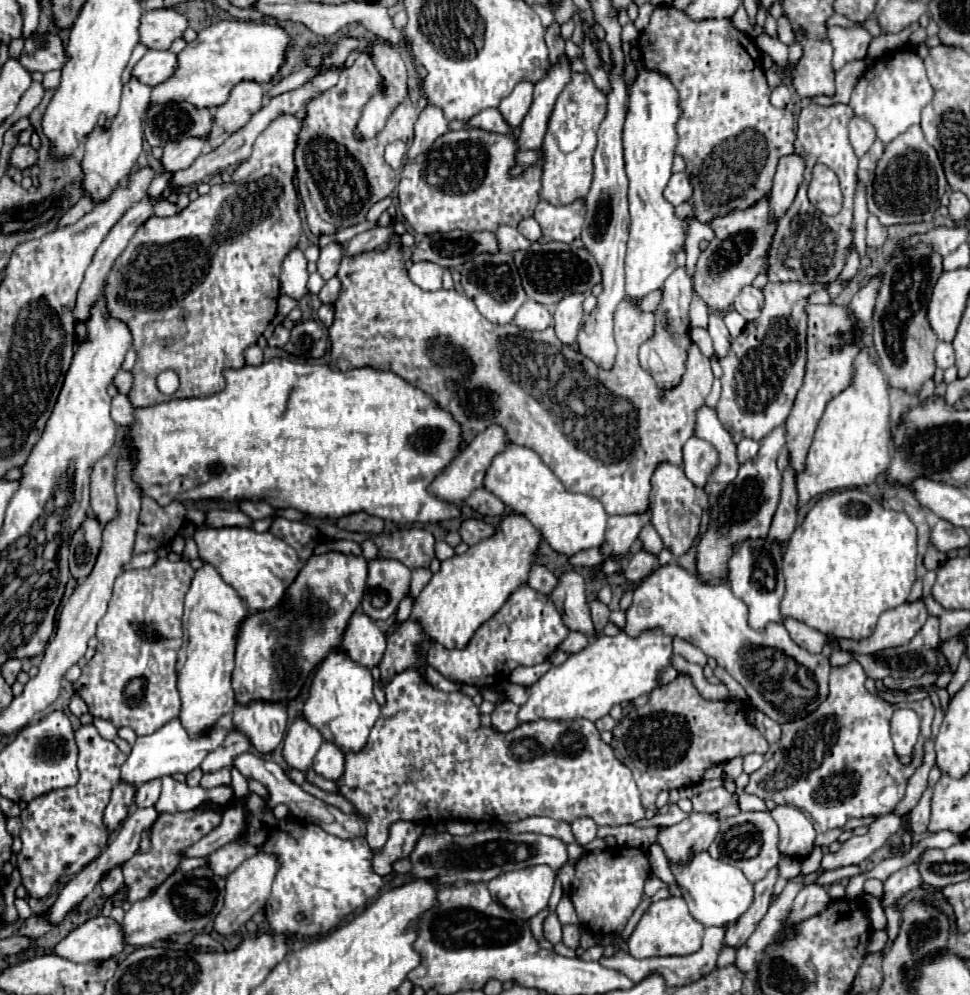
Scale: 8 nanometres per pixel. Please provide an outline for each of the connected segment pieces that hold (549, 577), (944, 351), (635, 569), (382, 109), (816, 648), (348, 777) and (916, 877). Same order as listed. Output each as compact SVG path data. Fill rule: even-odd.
M534 564L532 570L530 570L530 580L528 580L528 586L542 592L542 594L550 594L558 584L558 578L544 566L540 564Z
M940 342L938 348L936 348L936 354L934 354L934 360L936 360L936 366L946 370L954 364L954 350L952 350L952 344L948 342Z
M640 550L638 554L634 554L626 566L624 566L624 576L628 582L638 584L642 582L642 578L646 578L652 570L656 568L656 558L644 550Z
M376 40L376 42L370 46L370 58L372 58L372 62L374 62L374 66L376 66L380 78L382 78L382 90L380 90L378 94L374 94L374 96L370 98L370 102L366 102L366 106L362 108L362 114L360 114L360 118L358 118L358 126L354 128L354 136L356 136L358 140L368 140L368 138L376 136L376 134L384 128L384 124L386 124L386 120L390 118L392 110L394 110L400 102L404 102L404 100L408 98L408 74L406 74L406 66L404 66L400 54L398 54L388 42Z
M786 618L784 620L786 630L790 632L790 636L794 638L794 642L802 648L806 648L808 652L822 652L822 648L830 642L830 638L826 638L826 634L806 626L804 622L798 622L794 618Z
M412 668L398 674L398 676L394 676L392 682L388 686L384 686L384 692L386 692L386 706L382 706L380 718L374 724L372 732L370 732L366 748L360 750L358 754L346 754L346 772L338 780L342 796L348 798L356 806L358 816L362 816L368 824L368 838L366 840L368 840L372 850L380 850L384 846L384 842L388 840L388 826L396 820L412 820L412 822L420 822L426 828L434 828L438 824L446 824L448 820L502 822L502 824L506 824L506 822L524 820L528 816L548 816L548 818L558 818L558 820L568 822L568 824L572 824L578 818L588 816L596 822L596 826L622 826L622 824L632 824L632 822L644 818L644 808L640 804L640 794L638 794L636 782L632 778L632 772L622 762L616 760L614 750L608 744L602 742L600 732L596 730L594 722L590 722L590 720L572 720L572 722L566 722L566 720L538 720L538 722L532 722L532 724L522 724L522 726L518 726L516 730L512 730L508 734L498 734L492 728L482 728L480 726L480 712L474 706L472 698L468 698L460 690L452 692L452 694L446 694L446 692L434 688L432 684L428 684L420 676L420 672L416 672Z
M910 864L898 872L894 872L886 882L884 882L884 894L880 898L880 904L886 908L886 906L892 906L896 904L908 890L916 888L918 884L922 882L920 878L920 872L918 872L918 866L916 864Z

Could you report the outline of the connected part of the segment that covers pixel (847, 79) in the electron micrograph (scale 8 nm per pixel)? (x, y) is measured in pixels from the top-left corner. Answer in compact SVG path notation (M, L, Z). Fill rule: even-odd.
M865 59L854 60L846 64L838 74L836 74L836 92L832 96L814 96L812 102L818 102L822 106L830 106L834 102L842 102L848 104L850 102L850 94L858 82L858 78L864 74L868 67Z

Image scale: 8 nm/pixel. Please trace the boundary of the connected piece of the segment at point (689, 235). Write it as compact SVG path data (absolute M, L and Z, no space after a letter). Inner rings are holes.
M696 218L686 224L686 256L688 256L686 266L688 266L688 274L692 274L696 268L696 260L700 256L700 248L698 248L700 240L711 241L713 238L714 230L710 230L710 226L706 226L706 224L700 224Z

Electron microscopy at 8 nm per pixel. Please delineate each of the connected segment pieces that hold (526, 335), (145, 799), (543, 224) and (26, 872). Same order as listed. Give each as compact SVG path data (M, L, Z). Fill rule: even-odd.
M400 236L394 238L394 242L390 244L388 250L372 250L372 252L364 252L358 258L342 258L340 270L338 270L338 278L342 280L342 292L340 298L334 302L334 324L328 328L330 332L330 358L334 362L334 366L338 370L352 370L352 368L362 368L362 366L370 366L376 370L390 370L394 374L398 374L400 378L404 378L406 382L410 382L412 386L418 386L424 394L430 394L430 398L434 398L434 402L438 402L438 406L442 406L442 410L450 410L450 414L454 414L454 420L462 426L462 448L468 446L482 430L486 430L492 424L502 426L502 430L506 432L506 440L520 444L520 446L528 446L534 452L538 452L538 456L544 460L544 464L558 476L558 480L566 486L566 490L570 492L578 492L578 494L588 494L594 496L602 502L606 514L638 514L638 510L646 510L646 506L650 504L650 476L654 472L654 468L660 462L676 462L676 466L682 464L682 446L686 444L688 438L694 436L694 418L698 412L698 406L704 406L706 396L712 390L712 382L714 382L714 374L710 368L710 360L706 356L702 356L702 352L698 350L696 344L692 344L690 354L688 354L688 370L680 382L680 386L676 386L674 390L666 392L666 390L658 390L654 378L644 372L638 364L638 348L642 342L646 342L652 332L654 332L654 314L652 312L642 312L638 308L636 302L630 300L622 300L614 312L614 336L616 336L616 344L618 345L618 353L615 359L614 368L612 370L600 370L592 360L588 360L586 356L582 356L580 352L574 352L570 346L564 346L562 342L558 342L554 328L546 328L544 332L524 332L520 328L516 328L514 324L504 324L504 326L496 326L492 322L488 322L478 308L474 306L474 302L456 292L456 290L436 290L436 292L426 292L422 288L418 288L414 282L410 282L406 268L404 268L404 254L402 254L402 246L400 246Z
M150 780L142 786L136 788L136 796L134 796L134 802L138 808L146 808L146 806L154 806L160 798L160 780Z
M540 200L534 212L536 222L542 228L542 234L556 242L572 242L580 236L584 222L584 202L576 200L568 206L552 206L546 200Z
M92 724L76 730L76 744L80 750L78 784L34 798L20 814L22 852L18 854L18 870L26 892L34 898L44 898L58 878L78 874L84 866L98 858L108 844L108 832L102 824L102 816L110 802L112 788L120 782L120 766L124 764L126 754L114 742L104 740Z

